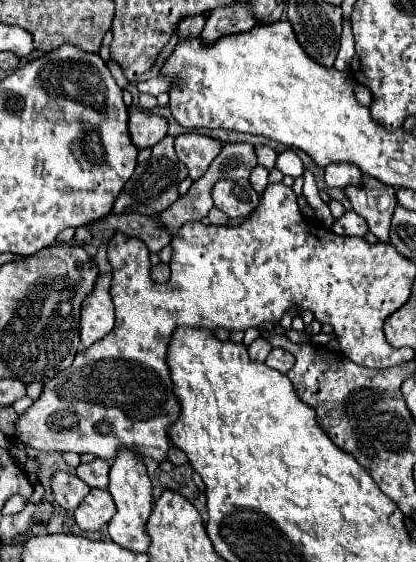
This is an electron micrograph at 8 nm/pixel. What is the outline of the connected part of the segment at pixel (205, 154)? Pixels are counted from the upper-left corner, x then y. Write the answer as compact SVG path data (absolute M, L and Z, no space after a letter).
M184 133L176 137L178 159L186 165L188 177L192 181L200 179L206 173L206 167L216 159L222 147L224 147L224 141L208 135L200 135L200 133Z

